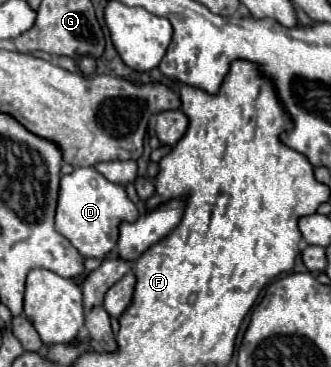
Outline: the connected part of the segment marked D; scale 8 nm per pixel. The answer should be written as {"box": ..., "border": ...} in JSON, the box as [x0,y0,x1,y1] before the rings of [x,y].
{"box":[56,167,138,257],"border":[[[78,167],[60,179],[56,231],[64,235],[82,257],[104,257],[116,247],[118,227],[122,221],[136,221],[138,207],[128,199],[122,185],[110,183],[94,167]]]}

